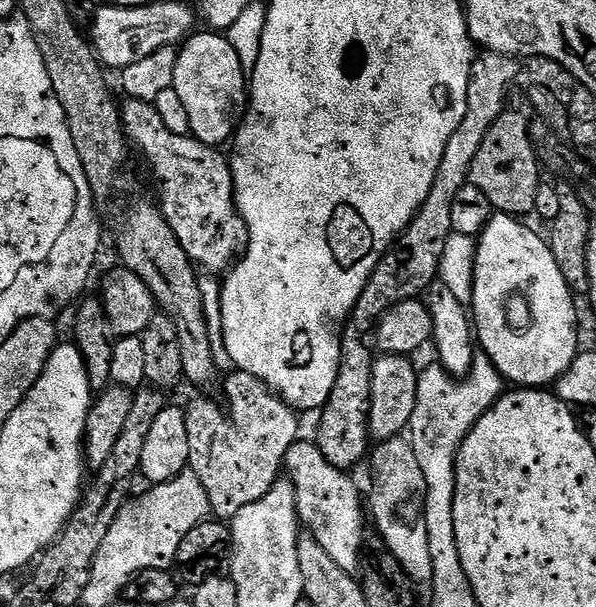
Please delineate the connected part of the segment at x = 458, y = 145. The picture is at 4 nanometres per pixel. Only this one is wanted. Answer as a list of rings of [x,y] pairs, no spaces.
[[[489,50],[480,55],[480,58],[478,55],[471,63],[465,120],[457,124],[457,132],[453,132],[453,136],[449,136],[449,144],[445,144],[445,156],[441,156],[433,188],[429,188],[429,196],[425,196],[421,208],[413,216],[410,224],[391,243],[391,249],[371,267],[369,280],[343,331],[337,380],[333,384],[329,400],[318,415],[320,418],[317,445],[325,460],[329,460],[329,464],[344,472],[350,471],[352,469],[350,466],[357,465],[362,458],[364,461],[369,454],[367,414],[371,411],[371,377],[376,360],[376,355],[371,354],[369,335],[376,329],[379,319],[386,310],[410,298],[426,295],[431,285],[437,281],[441,256],[445,256],[445,243],[453,233],[451,211],[453,199],[456,198],[457,192],[461,192],[463,186],[468,185],[473,160],[477,156],[477,151],[481,149],[481,140],[485,140],[485,132],[489,132],[497,116],[501,116],[512,93],[511,85],[514,84],[515,77],[521,74],[520,59],[513,58],[510,54],[498,54]]]

